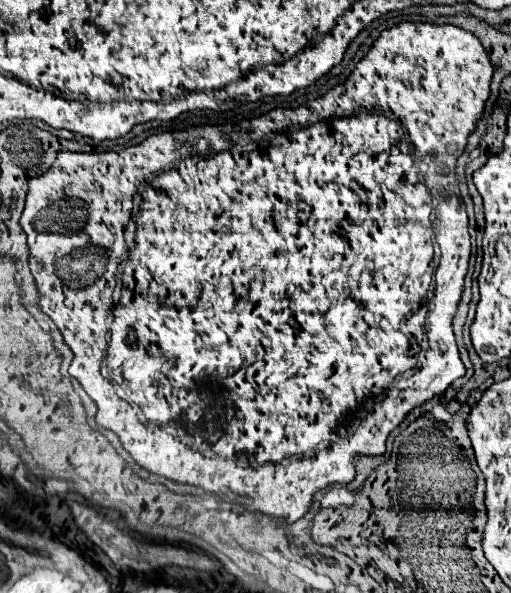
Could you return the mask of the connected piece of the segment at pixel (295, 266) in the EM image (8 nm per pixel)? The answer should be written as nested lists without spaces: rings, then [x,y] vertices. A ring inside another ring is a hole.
[[[399,22],[399,24],[395,24],[393,28],[381,32],[381,40],[375,42],[375,46],[369,50],[369,54],[355,66],[355,70],[353,70],[351,76],[349,76],[349,82],[343,82],[343,84],[331,88],[331,90],[325,92],[321,98],[315,98],[315,100],[311,100],[311,102],[307,102],[307,104],[303,104],[303,106],[299,106],[299,108],[285,108],[285,106],[279,106],[277,102],[273,102],[273,108],[269,110],[269,102],[257,100],[257,102],[243,102],[243,104],[239,104],[239,106],[235,106],[233,110],[227,110],[227,112],[217,112],[215,116],[221,114],[221,122],[233,122],[233,136],[237,136],[237,134],[249,136],[249,140],[241,140],[241,144],[237,144],[237,148],[229,148],[229,152],[213,152],[213,156],[189,156],[189,160],[181,160],[181,164],[173,164],[173,152],[177,152],[177,136],[165,136],[165,120],[155,120],[155,122],[149,122],[149,124],[137,124],[137,128],[133,128],[133,146],[127,146],[127,148],[123,148],[119,152],[103,152],[103,154],[59,152],[59,156],[57,156],[55,164],[49,168],[49,172],[45,172],[43,176],[37,176],[37,178],[33,178],[33,180],[29,182],[27,202],[25,202],[25,210],[23,210],[23,216],[21,216],[21,228],[23,228],[25,234],[27,234],[27,244],[29,244],[29,252],[31,252],[31,258],[29,258],[31,274],[33,274],[33,278],[35,278],[35,282],[37,282],[39,292],[41,292],[41,302],[39,302],[39,304],[41,304],[41,310],[43,310],[45,314],[49,314],[51,320],[57,324],[57,328],[61,330],[65,342],[71,346],[71,350],[73,350],[73,354],[75,354],[75,360],[73,360],[73,364],[71,364],[71,368],[69,368],[69,374],[71,374],[73,378],[77,378],[79,384],[85,388],[85,392],[95,400],[95,404],[97,404],[97,408],[99,408],[99,410],[97,410],[97,424],[103,426],[103,428],[113,430],[113,432],[119,436],[119,440],[123,442],[123,446],[127,448],[127,452],[129,452],[143,468],[147,468],[147,470],[153,472],[153,474],[159,474],[159,476],[165,476],[165,478],[173,478],[173,480],[177,480],[179,484],[185,484],[185,486],[177,488],[175,494],[191,494],[191,496],[195,496],[205,508],[209,508],[209,510],[221,510],[221,516],[223,516],[223,522],[225,522],[225,530],[227,530],[229,536],[231,536],[231,532],[229,532],[229,524],[227,524],[227,522],[229,522],[229,518],[231,518],[232,514],[229,509],[218,509],[218,494],[221,498],[241,500],[241,504],[243,504],[245,508],[249,508],[249,510],[265,512],[265,514],[269,514],[269,516],[287,518],[289,522],[295,522],[295,520],[299,520],[299,518],[309,510],[309,506],[311,506],[311,496],[313,496],[315,490],[325,488],[327,484],[335,484],[335,482],[339,482],[339,484],[349,484],[349,482],[355,478],[353,458],[355,458],[357,454],[373,454],[373,452],[375,452],[373,456],[383,454],[383,452],[385,452],[385,440],[387,440],[389,432],[407,416],[407,412],[409,412],[411,408],[421,406],[425,400],[429,400],[429,398],[433,398],[433,396],[437,396],[437,394],[443,394],[443,392],[453,384],[453,380],[457,380],[457,378],[461,378],[461,376],[465,374],[465,366],[463,366],[463,362],[461,362],[461,358],[459,358],[459,350],[457,350],[457,344],[455,344],[451,320],[453,320],[453,314],[455,314],[457,304],[459,304],[459,300],[461,300],[463,278],[465,278],[467,274],[467,262],[469,262],[469,254],[471,254],[471,242],[469,242],[469,232],[467,232],[467,212],[465,212],[465,204],[461,202],[457,190],[453,188],[453,180],[455,180],[455,160],[457,160],[457,154],[461,156],[461,152],[463,152],[463,148],[465,148],[465,144],[467,144],[467,136],[469,136],[469,132],[473,132],[475,120],[481,118],[485,100],[489,98],[491,74],[493,74],[493,66],[491,66],[491,62],[489,62],[489,58],[487,58],[487,52],[485,52],[485,48],[481,46],[481,42],[479,42],[473,34],[469,34],[469,32],[465,32],[465,30],[457,28],[457,26],[451,26],[451,24],[439,26],[439,24]],[[405,132],[409,134],[409,140],[411,140],[413,148],[415,148],[415,154],[417,154],[421,160],[423,160],[425,156],[431,156],[431,160],[435,162],[435,164],[427,164],[429,168],[427,168],[427,172],[423,174],[425,180],[435,180],[435,182],[431,184],[431,194],[433,194],[435,200],[437,200],[433,230],[435,230],[435,240],[437,240],[437,244],[439,244],[439,248],[441,248],[441,258],[439,258],[439,264],[436,270],[434,270],[434,273],[433,232],[431,232],[431,218],[429,218],[429,216],[431,216],[429,194],[427,194],[427,188],[421,184],[421,176],[419,176],[419,172],[417,172],[417,168],[415,168],[415,164],[413,164],[411,148],[409,148],[409,142],[407,142]],[[154,172],[155,178],[153,178],[153,180],[147,184],[147,188],[141,192],[141,194],[143,194],[141,206],[139,206],[141,212],[135,216],[135,220],[137,220],[137,244],[135,244],[135,248],[129,252],[127,242],[125,242],[127,216],[131,216],[133,198],[135,198],[135,194],[139,192],[139,186],[149,180],[149,173]],[[145,222],[147,222],[147,224],[153,222],[153,228],[145,228],[145,226],[143,226]],[[123,262],[125,262],[125,268],[123,268],[123,294],[121,294],[119,306],[118,304],[114,304],[113,309],[113,298],[111,298],[111,296],[113,296],[113,288],[115,288],[115,272],[117,272],[117,268],[119,268]],[[103,366],[109,368],[112,381],[107,382],[107,380],[101,376],[101,368],[103,368]],[[408,371],[413,374],[402,377],[402,374]],[[379,395],[382,397],[381,401],[375,402],[374,399]],[[129,402],[139,408],[139,418],[141,418],[143,422],[153,422],[153,424],[161,424],[161,426],[163,426],[163,432],[149,432],[149,436],[139,436],[145,448],[143,448],[143,446],[141,446],[141,448],[129,448]],[[347,418],[355,418],[357,424],[351,428],[351,432],[345,434],[343,430],[347,430]],[[327,434],[345,434],[345,436],[341,436],[339,440],[335,440],[335,442],[331,442],[331,444],[327,446]]]

